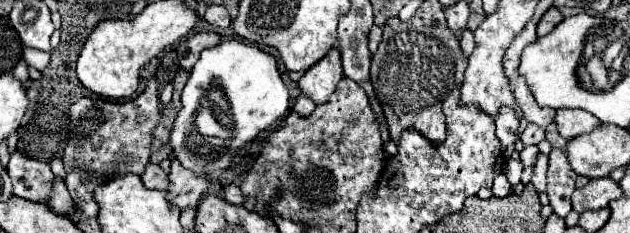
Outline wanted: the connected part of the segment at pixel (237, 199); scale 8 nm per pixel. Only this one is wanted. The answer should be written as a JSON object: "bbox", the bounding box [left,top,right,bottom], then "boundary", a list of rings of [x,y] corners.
{"bbox":[224,185,244,205],"boundary":[[[228,185],[226,191],[224,191],[224,199],[232,205],[242,205],[244,203],[244,195],[242,195],[238,185]]]}

